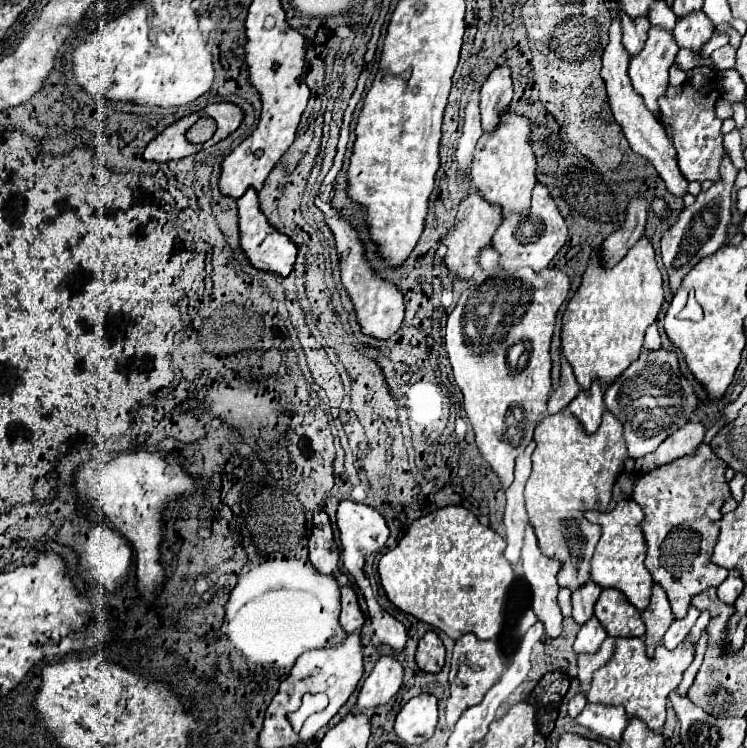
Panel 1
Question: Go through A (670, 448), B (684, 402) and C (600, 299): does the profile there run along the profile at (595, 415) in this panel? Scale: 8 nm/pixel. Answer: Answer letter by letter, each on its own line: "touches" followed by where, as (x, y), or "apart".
A: apart
B: touches (603, 399)
C: touches (592, 383)

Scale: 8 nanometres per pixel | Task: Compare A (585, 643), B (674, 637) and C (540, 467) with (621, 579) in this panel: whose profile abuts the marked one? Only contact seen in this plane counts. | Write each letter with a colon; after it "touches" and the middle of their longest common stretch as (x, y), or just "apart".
A: apart
B: apart
C: touches (599, 536)

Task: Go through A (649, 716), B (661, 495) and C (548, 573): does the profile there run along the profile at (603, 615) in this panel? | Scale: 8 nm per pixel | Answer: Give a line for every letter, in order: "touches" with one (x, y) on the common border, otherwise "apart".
A: touches (629, 636)
B: apart
C: apart

